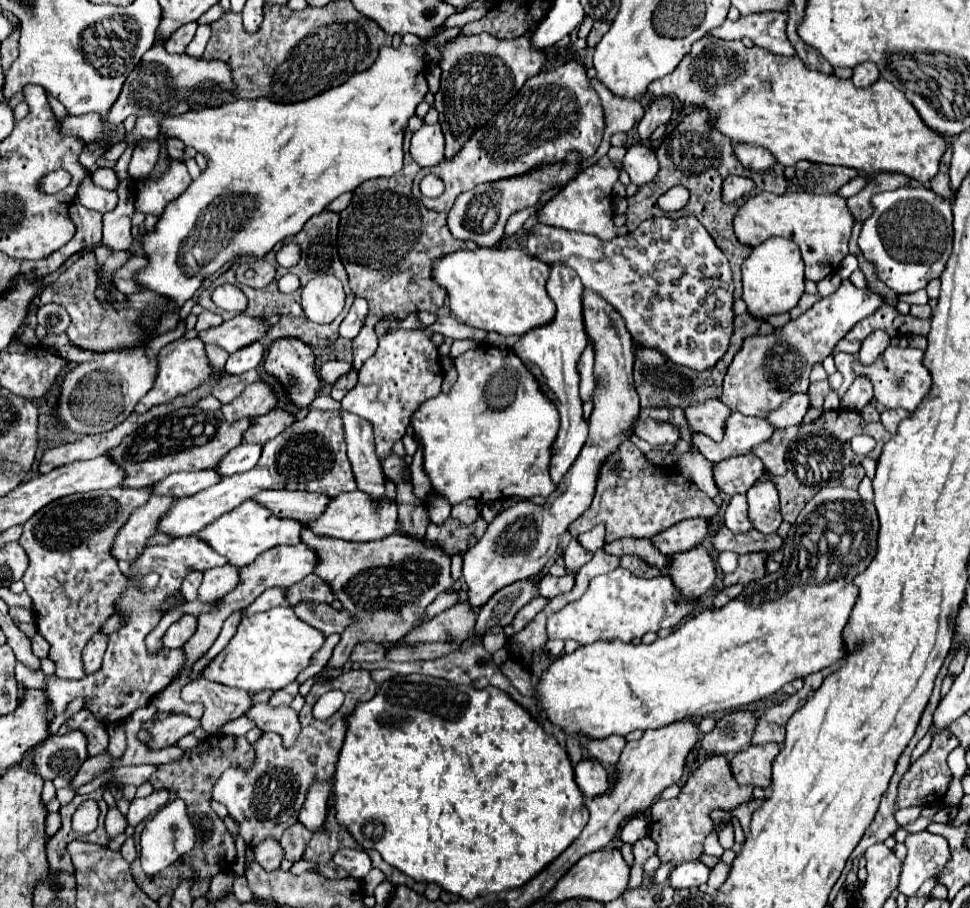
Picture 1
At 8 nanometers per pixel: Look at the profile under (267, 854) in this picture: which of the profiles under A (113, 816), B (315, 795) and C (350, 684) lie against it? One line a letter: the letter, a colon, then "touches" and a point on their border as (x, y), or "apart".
A: apart
B: apart
C: touches (264, 839)

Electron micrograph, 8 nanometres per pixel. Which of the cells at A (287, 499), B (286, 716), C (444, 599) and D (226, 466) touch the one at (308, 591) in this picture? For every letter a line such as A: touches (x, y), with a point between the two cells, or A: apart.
A: apart
B: apart
C: apart
D: apart

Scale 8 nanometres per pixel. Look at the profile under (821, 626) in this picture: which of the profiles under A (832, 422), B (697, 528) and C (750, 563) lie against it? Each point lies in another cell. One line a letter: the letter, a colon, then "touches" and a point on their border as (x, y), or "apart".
A: touches (818, 491)
B: apart
C: touches (756, 579)

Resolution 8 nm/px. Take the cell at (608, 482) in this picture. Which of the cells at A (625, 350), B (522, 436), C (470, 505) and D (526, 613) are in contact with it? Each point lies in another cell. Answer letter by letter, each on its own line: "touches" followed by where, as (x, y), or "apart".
A: touches (595, 483)
B: apart
C: apart
D: apart

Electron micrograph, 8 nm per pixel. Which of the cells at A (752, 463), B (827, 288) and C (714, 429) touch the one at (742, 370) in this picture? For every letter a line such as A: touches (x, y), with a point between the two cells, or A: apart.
A: apart
B: touches (833, 292)
C: touches (726, 404)

